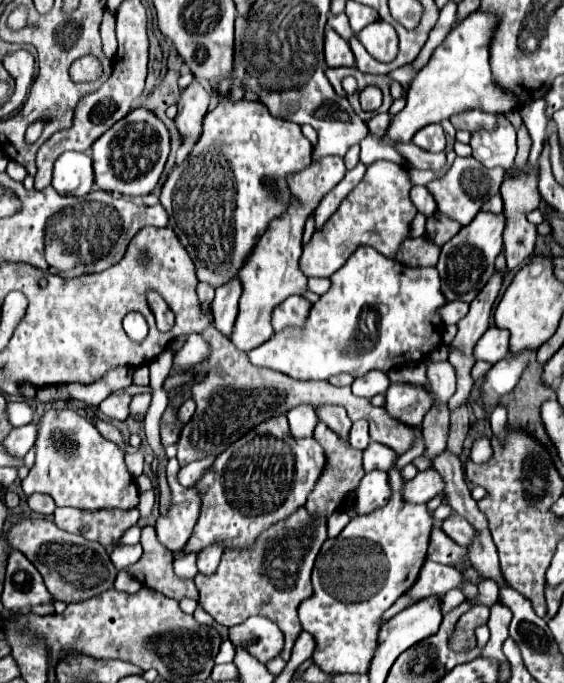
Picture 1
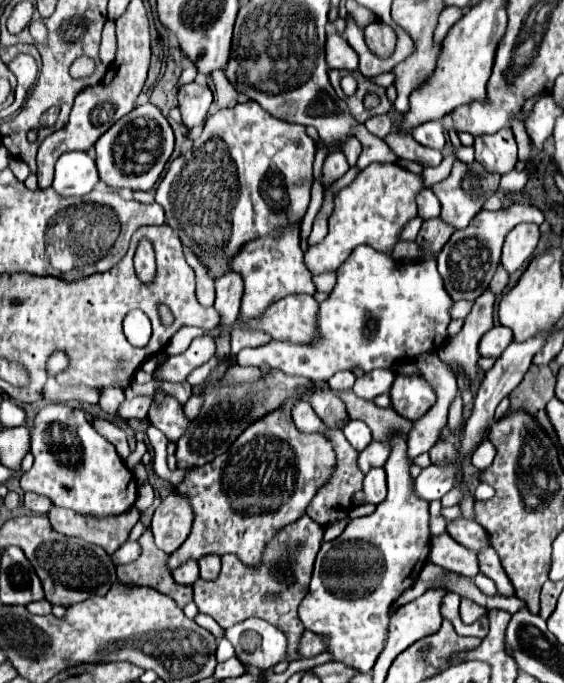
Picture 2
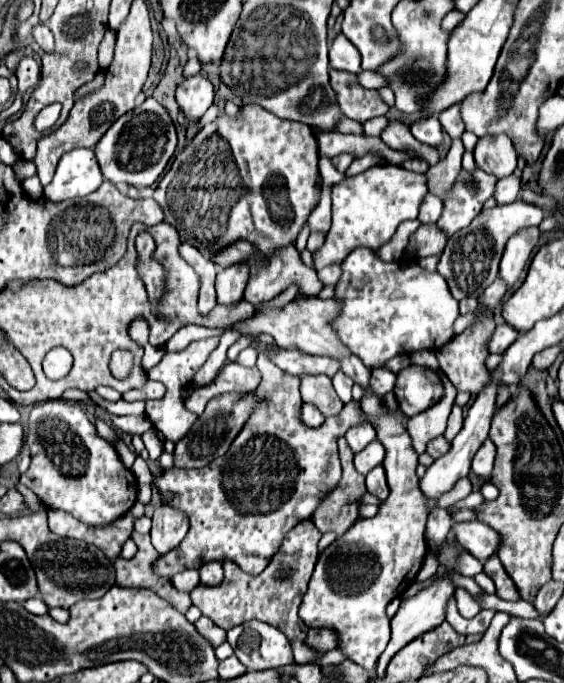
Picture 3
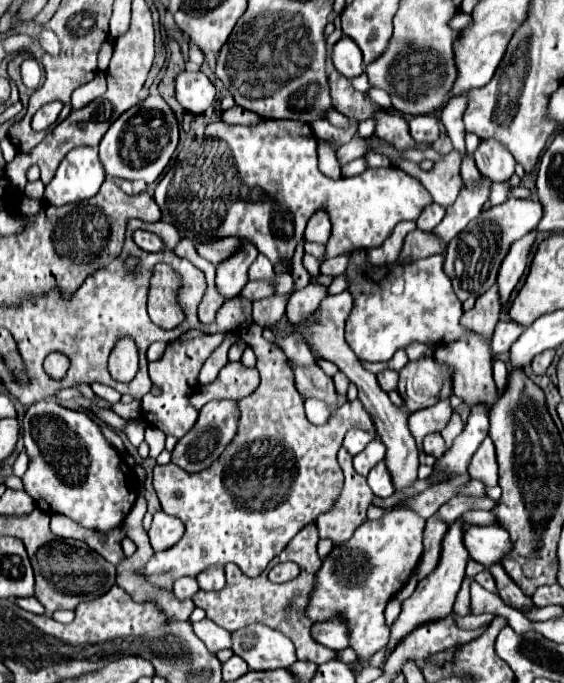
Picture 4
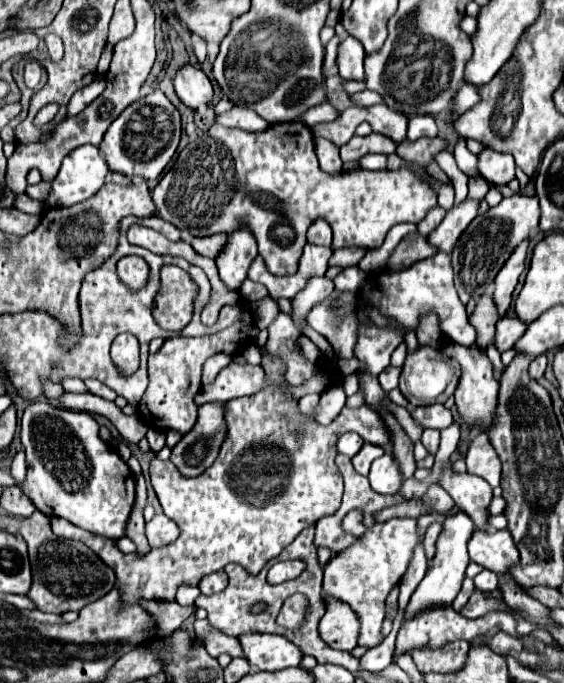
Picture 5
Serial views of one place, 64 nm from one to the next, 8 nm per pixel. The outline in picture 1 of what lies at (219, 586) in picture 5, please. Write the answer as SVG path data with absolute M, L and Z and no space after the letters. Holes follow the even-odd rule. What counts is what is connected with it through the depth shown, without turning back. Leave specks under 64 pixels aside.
M212 544L204 550L200 550L198 552L198 570L202 574L212 574L218 568L220 556L222 556L222 546L220 544Z

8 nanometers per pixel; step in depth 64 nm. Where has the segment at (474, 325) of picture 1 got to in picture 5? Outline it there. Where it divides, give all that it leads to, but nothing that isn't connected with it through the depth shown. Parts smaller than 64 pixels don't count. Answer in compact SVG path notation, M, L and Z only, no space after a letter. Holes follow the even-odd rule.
M444 344L440 352L460 364L462 376L458 380L454 398L460 412L460 418L472 426L472 424L484 424L484 432L490 430L494 410L496 410L496 396L498 396L498 380L492 376L492 362L488 360L486 352L482 352L476 344L474 346L460 346L460 344Z

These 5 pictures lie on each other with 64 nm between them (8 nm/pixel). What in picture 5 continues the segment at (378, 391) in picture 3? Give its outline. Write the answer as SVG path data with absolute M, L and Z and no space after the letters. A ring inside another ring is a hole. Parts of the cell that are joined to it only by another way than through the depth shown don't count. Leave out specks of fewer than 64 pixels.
M388 366L384 372L380 372L378 380L380 380L380 386L384 388L384 392L390 392L394 388L398 388L398 378L400 378L400 368L394 368L394 366Z

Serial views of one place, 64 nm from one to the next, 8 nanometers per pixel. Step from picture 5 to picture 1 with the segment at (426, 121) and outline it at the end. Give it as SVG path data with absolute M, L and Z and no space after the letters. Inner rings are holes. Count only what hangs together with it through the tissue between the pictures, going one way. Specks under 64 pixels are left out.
M432 124L432 126L424 126L414 138L412 144L416 144L418 148L424 148L428 152L444 152L446 146L446 138L444 138L444 130L440 124Z

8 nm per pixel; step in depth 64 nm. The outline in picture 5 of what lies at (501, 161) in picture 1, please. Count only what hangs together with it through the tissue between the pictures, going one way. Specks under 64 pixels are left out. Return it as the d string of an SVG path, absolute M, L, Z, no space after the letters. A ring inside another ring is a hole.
M484 148L478 154L478 172L494 186L508 184L514 178L514 160L510 154L496 152L492 148Z

